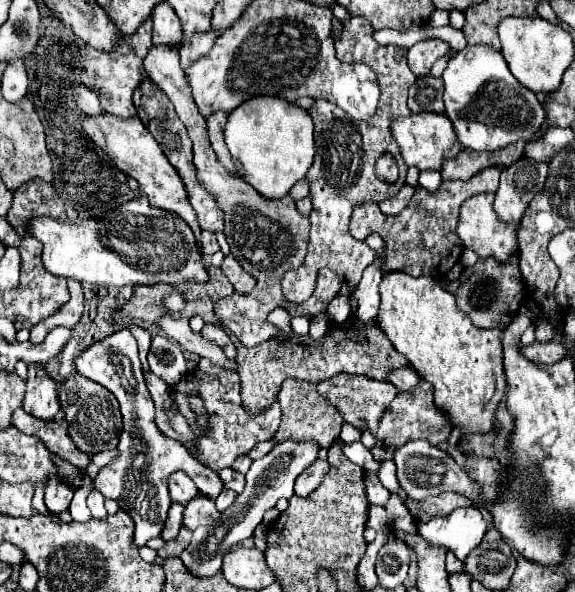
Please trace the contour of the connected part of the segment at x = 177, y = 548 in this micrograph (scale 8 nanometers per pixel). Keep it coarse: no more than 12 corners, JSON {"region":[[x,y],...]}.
{"region":[[182,528],[176,540],[158,550],[160,558],[180,556],[190,544],[192,532]]}

